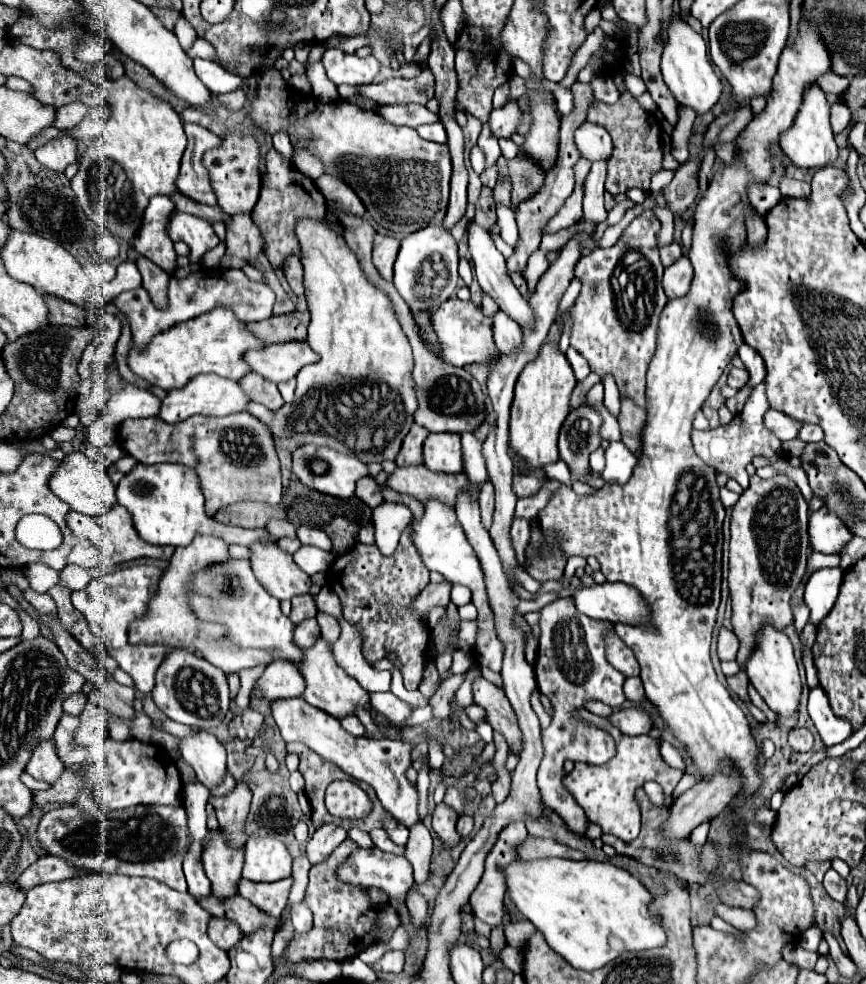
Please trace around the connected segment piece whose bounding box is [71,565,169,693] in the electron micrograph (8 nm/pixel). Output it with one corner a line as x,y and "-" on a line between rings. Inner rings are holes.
135,565
97,577
85,589
71,593
73,607
83,613
91,631
105,645
107,653
119,663
125,673
131,675
135,687
143,693
149,693
153,689
155,671
169,651
165,647
131,647
127,643
127,627
133,619
139,619
147,611
147,603
157,589
161,573
163,571
153,565

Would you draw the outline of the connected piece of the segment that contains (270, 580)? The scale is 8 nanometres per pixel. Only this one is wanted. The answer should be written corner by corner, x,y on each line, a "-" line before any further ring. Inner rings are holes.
275,541
271,543
255,543
251,549
251,563
255,577
259,583
279,601
293,599
297,595
311,593
311,579
303,573
295,563
293,557
287,555
277,547

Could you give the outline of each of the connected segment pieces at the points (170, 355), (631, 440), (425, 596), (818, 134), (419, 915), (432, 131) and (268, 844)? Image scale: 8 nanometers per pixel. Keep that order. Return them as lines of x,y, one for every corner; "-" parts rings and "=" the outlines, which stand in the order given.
217,307
205,315
189,319
155,335
155,339
151,341
151,345
147,345
145,351
137,351
133,347
129,351
127,363
131,371
137,373
141,379
165,391
173,391
185,387
199,373
215,373
233,381
243,379
247,373
251,373
251,367
243,361
245,351
249,351
251,347
263,349
265,343
255,337
245,327
245,323
235,317
231,309
=
621,399
619,425
621,425
621,433
623,433
623,443
631,451
635,451
637,457
639,457
639,449
641,449
641,433
643,433
645,421
647,421
647,411
645,409
637,407
629,399
=
429,583
423,593
415,599
413,603
413,609
421,615
427,615
431,607
435,605
441,605
441,607
447,607
449,603
449,595
451,595
451,583
=
817,85
805,91
805,99
793,127
787,129
781,137
781,149
801,169
821,169
835,163
837,143
833,139
833,131
829,125
829,103
825,99
825,93
=
409,891
409,895
407,895
407,907
411,911
415,927
419,929
419,925
423,923
423,917
427,917
427,913
429,913
427,911
427,901
417,891
=
439,121
437,123
431,123
431,125
417,127
417,133
419,133
419,137
423,137
427,141
435,141
435,143
445,143
447,141
445,127
=
249,837
245,843
243,877
249,881
279,881
291,877
291,855
277,839

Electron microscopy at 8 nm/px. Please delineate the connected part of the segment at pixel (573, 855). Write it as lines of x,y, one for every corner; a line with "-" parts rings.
531,835
519,847
519,859
547,859
547,857
563,857
563,859
575,859
575,861
587,859
577,849
561,845
553,839
541,839
541,837
531,837

